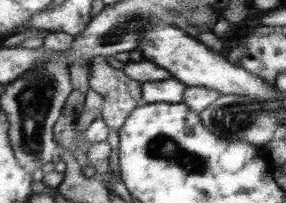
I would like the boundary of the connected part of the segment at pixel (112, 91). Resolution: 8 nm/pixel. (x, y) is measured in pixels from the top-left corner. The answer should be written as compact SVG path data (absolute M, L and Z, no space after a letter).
M106 57L90 60L89 88L103 96L100 118L108 128L120 133L130 113L143 104L140 83L106 62Z

